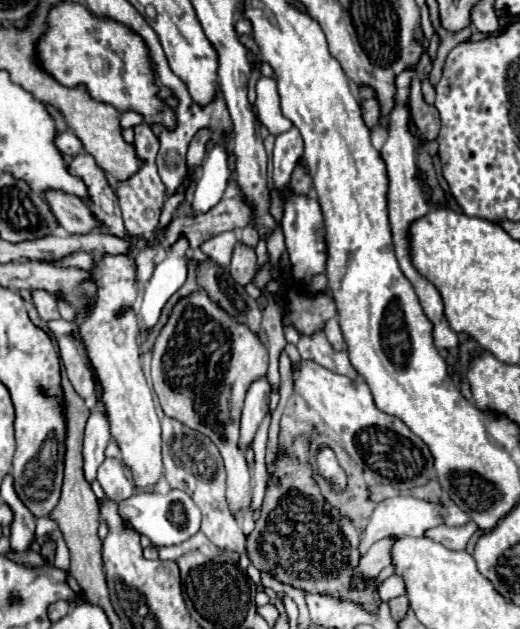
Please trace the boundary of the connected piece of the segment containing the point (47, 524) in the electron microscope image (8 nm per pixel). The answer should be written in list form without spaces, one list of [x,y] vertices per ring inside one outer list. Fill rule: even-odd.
[[[48,517],[39,518],[37,519],[35,537],[48,536],[57,528],[56,522]]]

